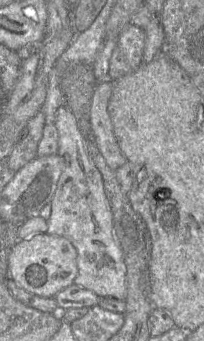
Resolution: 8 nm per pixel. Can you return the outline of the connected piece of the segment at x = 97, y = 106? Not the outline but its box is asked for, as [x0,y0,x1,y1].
[90,80,126,170]

